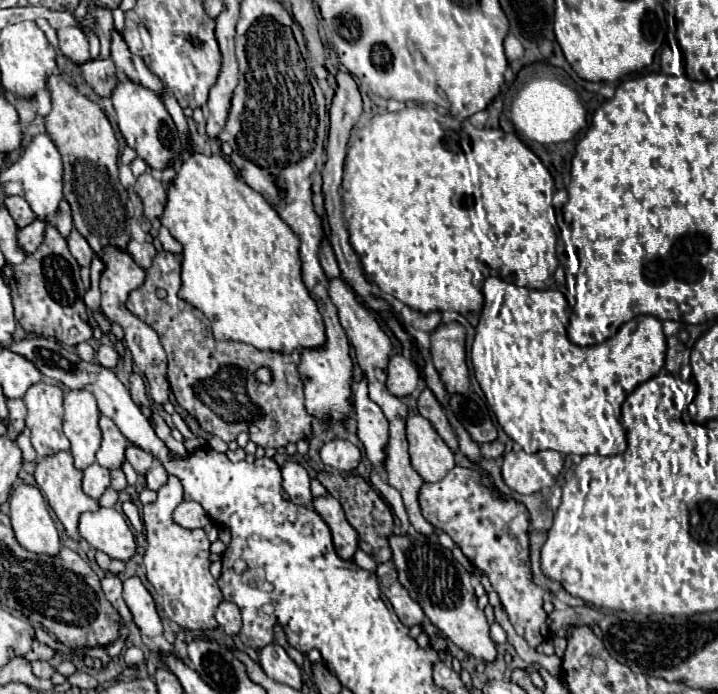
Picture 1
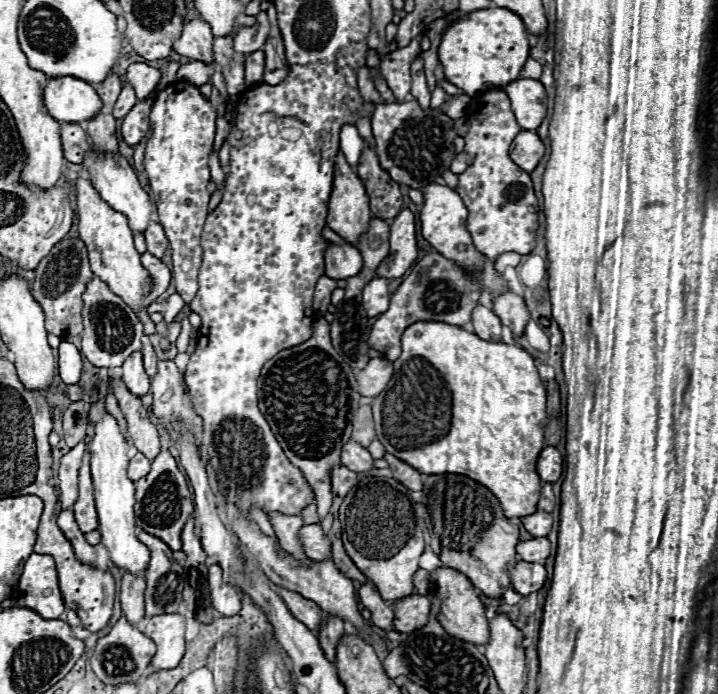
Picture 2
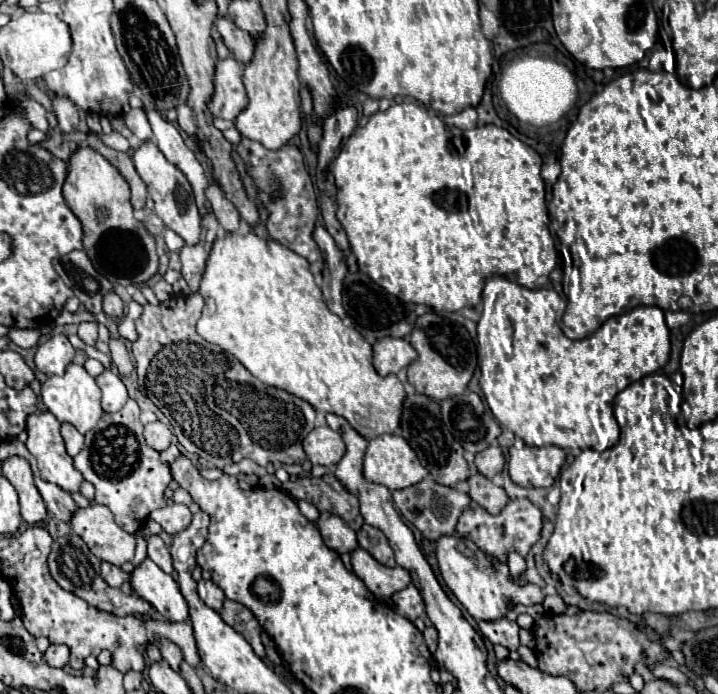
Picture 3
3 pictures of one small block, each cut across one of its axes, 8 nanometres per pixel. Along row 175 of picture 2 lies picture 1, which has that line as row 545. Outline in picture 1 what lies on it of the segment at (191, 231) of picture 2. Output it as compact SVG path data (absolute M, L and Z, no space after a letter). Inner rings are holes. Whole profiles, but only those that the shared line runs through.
M176 476L158 490L158 500L142 508L142 522L146 530L146 578L162 598L164 614L184 630L212 630L216 628L214 612L222 602L216 578L210 574L210 540L204 530L186 530L172 520L172 512L182 502L182 484Z

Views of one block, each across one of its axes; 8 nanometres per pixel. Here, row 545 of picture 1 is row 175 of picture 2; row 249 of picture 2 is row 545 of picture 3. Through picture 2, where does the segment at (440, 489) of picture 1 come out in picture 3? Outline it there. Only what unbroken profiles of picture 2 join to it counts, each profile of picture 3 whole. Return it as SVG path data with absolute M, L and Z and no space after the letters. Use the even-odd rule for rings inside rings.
M526 498L508 500L508 504L496 516L486 512L480 504L472 502L460 514L458 526L456 526L456 536L470 538L486 556L494 556L502 564L508 562L510 552L518 552L518 554L526 556L530 552L530 548L540 540L540 532L542 532L542 512Z

